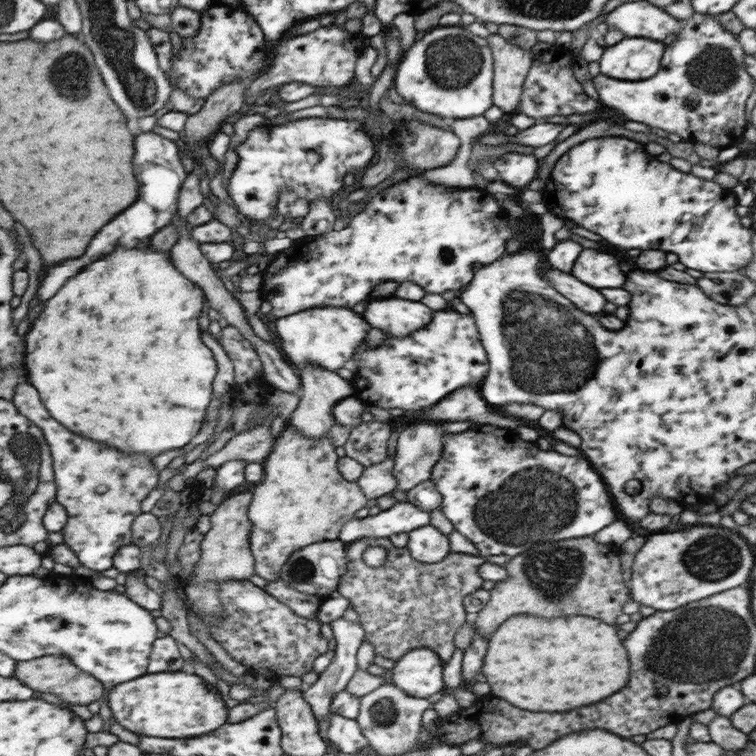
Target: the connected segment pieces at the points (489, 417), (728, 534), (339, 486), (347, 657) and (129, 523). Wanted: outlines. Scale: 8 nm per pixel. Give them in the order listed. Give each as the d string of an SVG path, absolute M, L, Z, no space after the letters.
M461 388L461 392L453 392L453 396L445 396L441 404L433 404L421 414L421 420L441 422L475 422L475 424L491 424L499 428L515 428L521 422L513 418L503 418L489 412L487 404L481 400L477 388Z
M693 526L681 532L653 534L635 552L631 566L631 596L653 610L675 610L683 604L707 598L735 586L747 586L753 556L739 534L723 526Z
M287 424L285 430L275 437L270 452L262 462L265 476L259 484L255 484L252 502L248 506L248 518L253 524L251 534L251 552L255 560L253 574L267 582L276 581L281 568L294 553L301 551L301 548L309 547L309 544L337 539L341 525L351 519L357 510L368 505L360 486L356 485L356 482L344 480L341 476L336 466L338 462L335 446L325 437L305 439L300 436L300 432Z
M337 617L335 620L329 622L329 626L336 642L331 664L318 675L317 680L311 686L304 688L301 694L315 714L317 722L319 722L319 719L328 718L328 714L330 713L329 705L331 705L333 694L338 694L341 690L344 690L347 682L349 682L349 678L353 676L353 672L355 672L357 666L355 663L355 654L357 654L359 644L364 640L363 627L359 623L353 623L353 621L347 621L343 617Z
M16 384L11 401L19 412L41 428L49 444L59 488L56 502L65 504L69 512L69 522L63 528L65 542L77 552L83 566L97 572L115 567L120 549L135 544L133 524L137 516L144 513L141 502L161 480L161 472L155 468L151 455L127 454L67 430L51 416L31 384Z

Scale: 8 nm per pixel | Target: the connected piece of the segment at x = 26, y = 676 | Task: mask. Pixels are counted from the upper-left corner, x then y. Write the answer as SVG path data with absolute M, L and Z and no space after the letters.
M49 655L40 659L19 661L15 669L15 676L25 684L24 686L31 686L37 692L49 692L49 694L55 694L55 696L63 698L65 702L81 704L81 706L87 706L91 702L101 700L106 690L97 678L79 670L67 656Z

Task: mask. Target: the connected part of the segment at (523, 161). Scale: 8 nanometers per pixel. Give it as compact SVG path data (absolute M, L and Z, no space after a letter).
M503 153L491 164L497 170L500 180L514 188L528 185L537 174L535 158L525 154Z

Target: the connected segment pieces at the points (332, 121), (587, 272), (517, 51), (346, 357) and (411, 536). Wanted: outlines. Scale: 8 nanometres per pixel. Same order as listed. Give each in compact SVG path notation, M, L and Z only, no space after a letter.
M303 118L295 122L287 122L281 126L261 124L249 130L243 142L233 148L237 155L237 162L227 185L227 193L231 205L239 214L247 216L249 220L273 221L276 214L277 199L280 198L281 189L291 189L299 197L310 202L321 196L329 197L340 190L345 172L357 174L363 166L369 164L373 158L373 142L365 134L363 121L337 118Z
M583 250L577 256L571 276L577 276L577 280L589 284L591 288L619 288L625 280L617 260L595 250Z
M496 32L487 36L487 40L495 60L493 106L515 113L523 95L524 80L532 68L533 53L505 42Z
M321 306L297 312L289 316L276 318L275 332L279 336L279 348L287 363L295 364L295 370L301 372L305 366L319 366L329 372L337 372L347 367L353 352L364 340L369 324L345 308Z
M431 524L415 528L407 535L407 550L413 560L421 561L423 564L433 564L439 562L449 552L447 535L443 536L440 529Z

